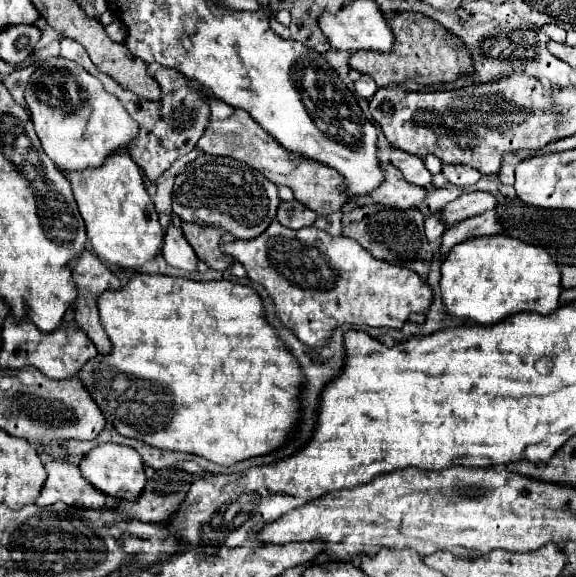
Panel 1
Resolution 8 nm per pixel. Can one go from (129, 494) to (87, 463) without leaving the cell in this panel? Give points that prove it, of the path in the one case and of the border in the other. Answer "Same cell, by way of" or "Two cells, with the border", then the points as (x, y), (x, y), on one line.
Same cell, by way of (134, 493), (114, 465)

